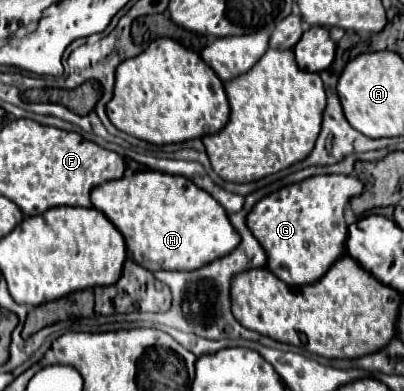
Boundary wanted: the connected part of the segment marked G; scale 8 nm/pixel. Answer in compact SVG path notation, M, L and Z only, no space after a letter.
M318 175L304 179L302 183L294 183L288 187L282 187L280 191L264 197L254 205L254 209L248 213L246 223L252 231L252 235L260 241L268 255L268 267L276 277L286 281L288 285L308 285L314 283L326 269L330 269L330 263L338 261L344 251L344 243L348 237L348 225L344 221L344 207L350 201L350 197L356 197L362 193L364 185L350 175Z

